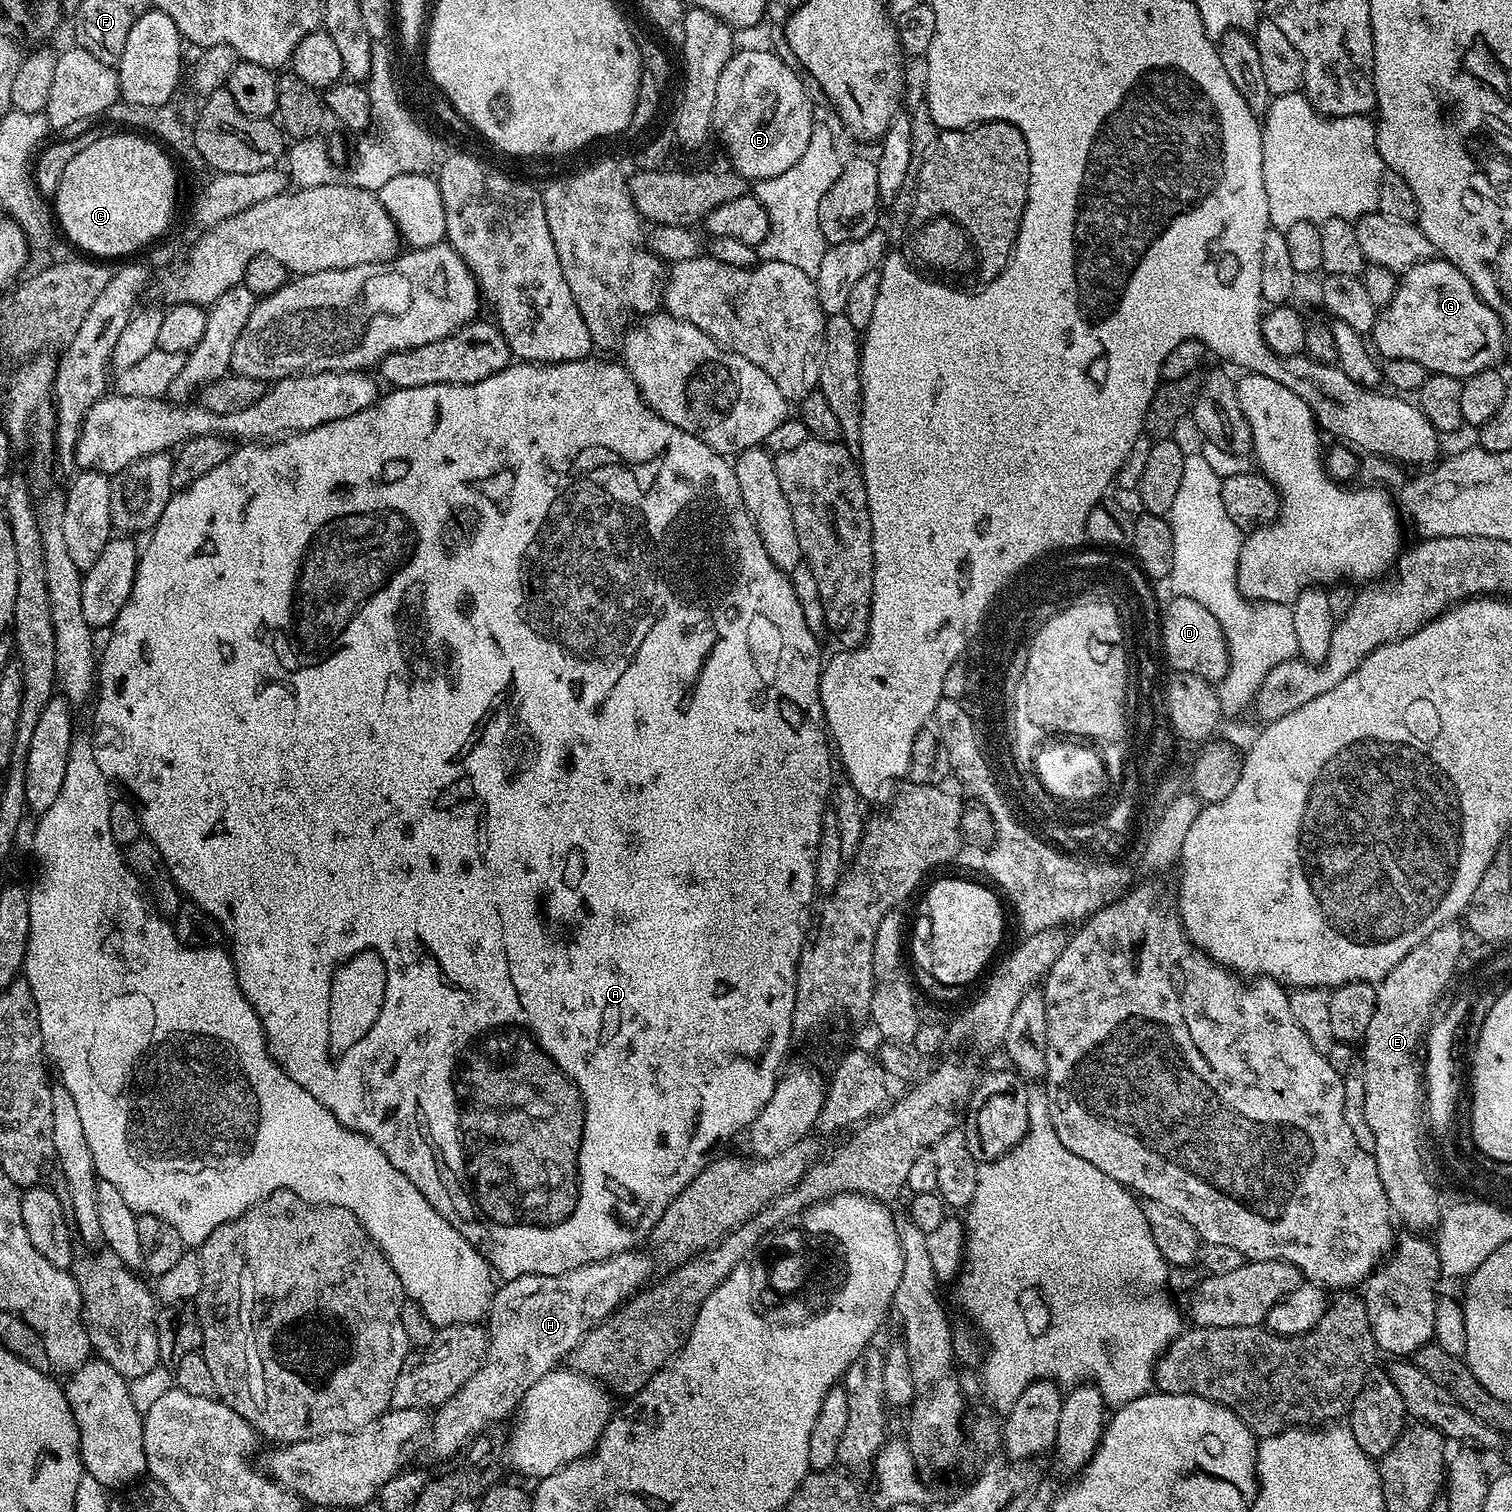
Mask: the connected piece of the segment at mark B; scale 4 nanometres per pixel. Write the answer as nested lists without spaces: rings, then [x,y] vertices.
[[[772,50],[733,52],[714,94],[715,135],[720,135],[728,147],[731,167],[749,182],[774,178],[790,170],[802,158],[812,133],[812,100],[800,81],[801,73],[775,54]]]

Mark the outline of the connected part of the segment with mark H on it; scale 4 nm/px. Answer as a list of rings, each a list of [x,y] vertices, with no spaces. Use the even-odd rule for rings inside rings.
[[[636,1251],[619,1252],[605,1260],[590,1262],[586,1266],[578,1266],[562,1274],[522,1274],[513,1280],[504,1280],[501,1288],[499,1285],[493,1291],[492,1304],[486,1317],[488,1334],[486,1358],[474,1374],[474,1378],[470,1378],[470,1382],[466,1382],[462,1390],[458,1390],[454,1398],[450,1398],[435,1409],[433,1416],[436,1417],[433,1420],[431,1417],[430,1420],[434,1455],[455,1457],[463,1453],[477,1436],[487,1433],[489,1431],[487,1428],[491,1424],[504,1419],[507,1421],[520,1407],[520,1399],[524,1397],[526,1390],[530,1390],[530,1386],[534,1386],[538,1378],[542,1378],[557,1367],[595,1324],[601,1324],[605,1318],[611,1316],[645,1283],[643,1280],[647,1278],[648,1271],[652,1268],[653,1257]]]

